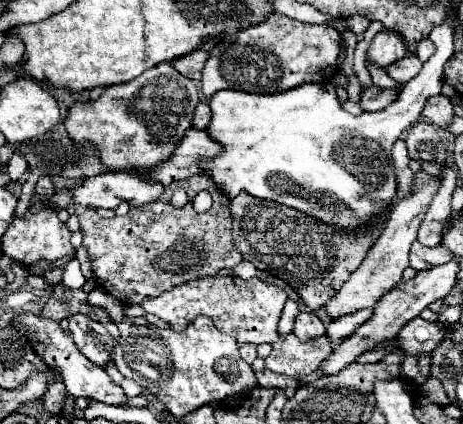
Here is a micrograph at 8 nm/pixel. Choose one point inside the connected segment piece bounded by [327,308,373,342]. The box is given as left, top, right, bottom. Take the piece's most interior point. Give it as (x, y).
(346, 325)

